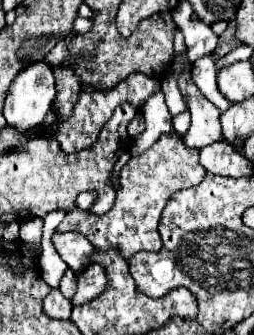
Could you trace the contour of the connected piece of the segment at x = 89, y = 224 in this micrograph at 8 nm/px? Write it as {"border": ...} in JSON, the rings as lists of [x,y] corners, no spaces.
{"border":[[[161,135],[151,149],[139,157],[131,157],[121,169],[121,187],[117,191],[115,205],[105,215],[73,209],[59,223],[57,233],[77,231],[85,235],[99,251],[117,249],[123,259],[129,259],[137,251],[159,251],[159,219],[165,203],[175,191],[199,185],[205,177],[205,169],[197,161],[199,149],[189,149],[177,135]]]}

